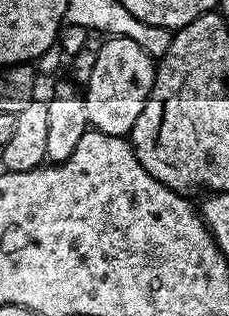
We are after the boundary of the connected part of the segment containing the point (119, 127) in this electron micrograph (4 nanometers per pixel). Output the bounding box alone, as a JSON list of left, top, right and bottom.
[83,37,156,138]

